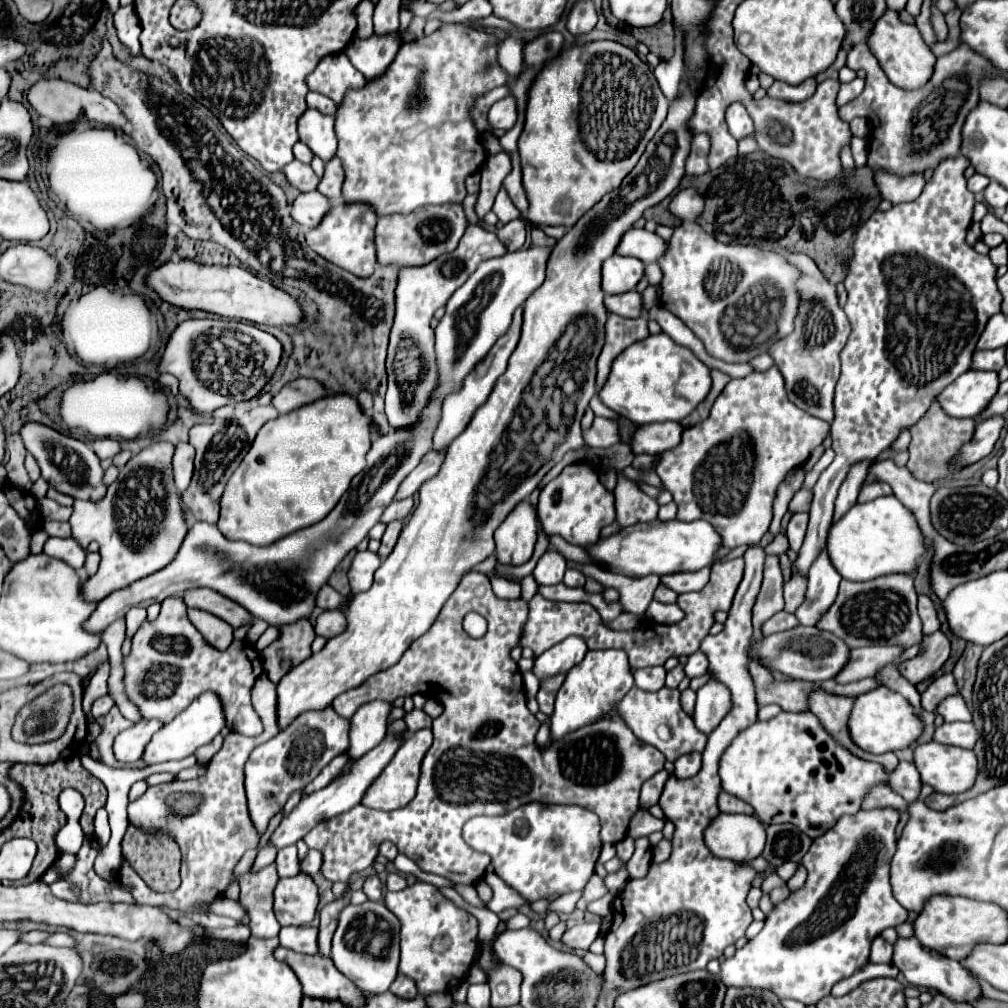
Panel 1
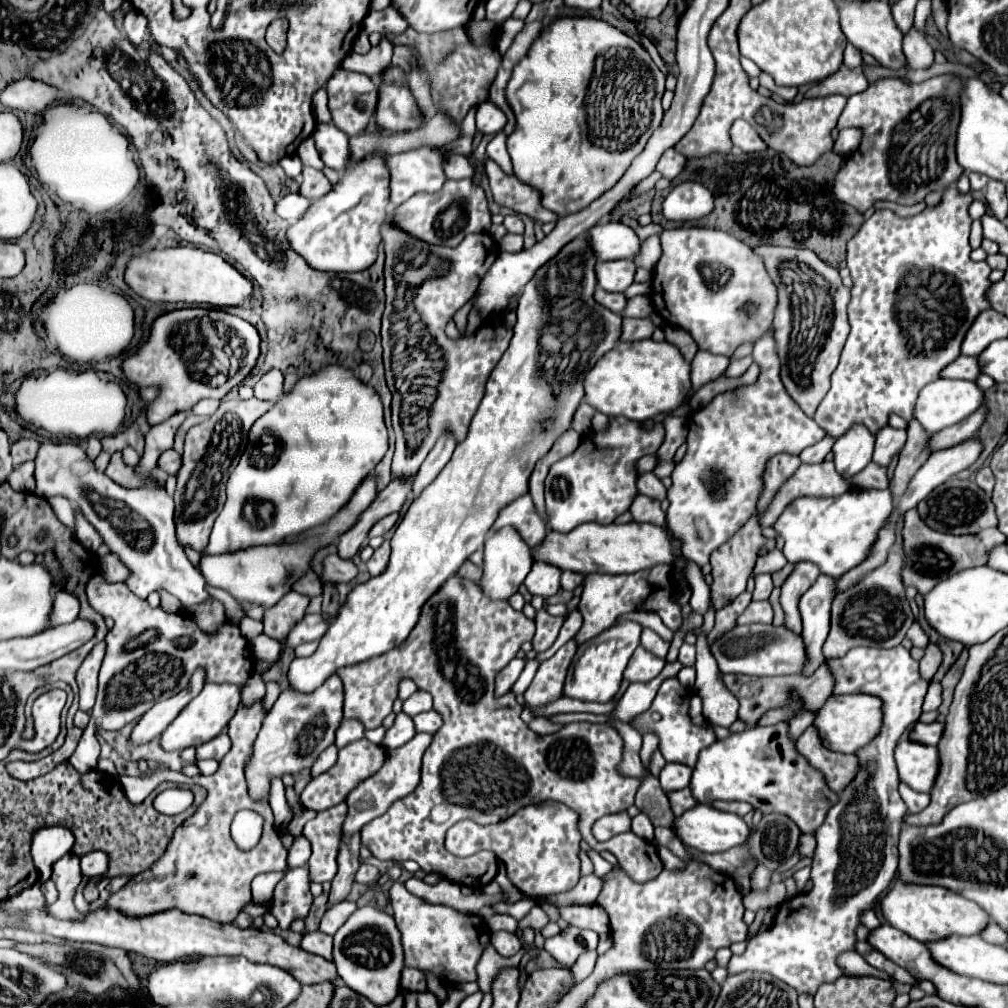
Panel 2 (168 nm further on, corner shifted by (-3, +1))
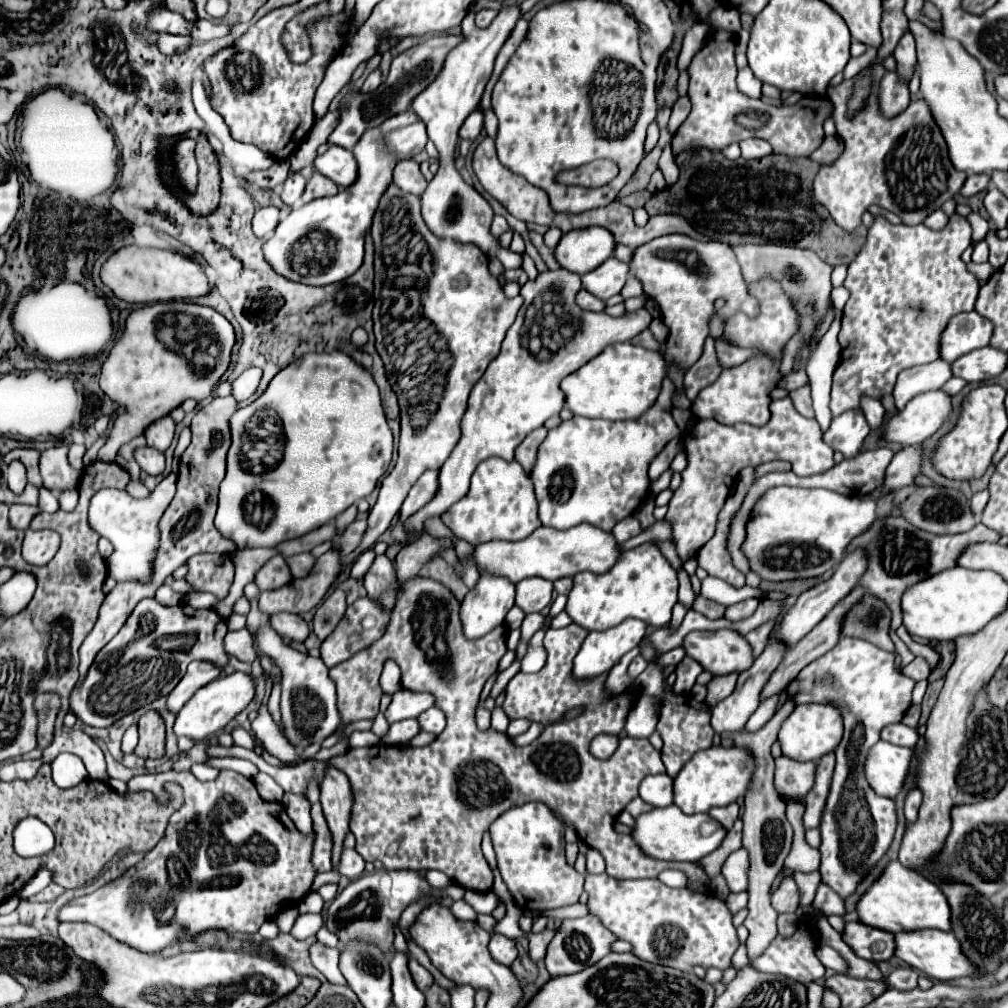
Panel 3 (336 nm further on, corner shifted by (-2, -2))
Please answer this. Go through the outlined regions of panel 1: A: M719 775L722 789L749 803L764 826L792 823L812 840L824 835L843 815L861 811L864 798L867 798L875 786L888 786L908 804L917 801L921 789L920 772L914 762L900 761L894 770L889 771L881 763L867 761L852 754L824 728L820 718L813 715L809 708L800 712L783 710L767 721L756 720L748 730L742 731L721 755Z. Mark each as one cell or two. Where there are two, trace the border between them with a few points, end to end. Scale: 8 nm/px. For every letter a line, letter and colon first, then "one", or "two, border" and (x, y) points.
A: one

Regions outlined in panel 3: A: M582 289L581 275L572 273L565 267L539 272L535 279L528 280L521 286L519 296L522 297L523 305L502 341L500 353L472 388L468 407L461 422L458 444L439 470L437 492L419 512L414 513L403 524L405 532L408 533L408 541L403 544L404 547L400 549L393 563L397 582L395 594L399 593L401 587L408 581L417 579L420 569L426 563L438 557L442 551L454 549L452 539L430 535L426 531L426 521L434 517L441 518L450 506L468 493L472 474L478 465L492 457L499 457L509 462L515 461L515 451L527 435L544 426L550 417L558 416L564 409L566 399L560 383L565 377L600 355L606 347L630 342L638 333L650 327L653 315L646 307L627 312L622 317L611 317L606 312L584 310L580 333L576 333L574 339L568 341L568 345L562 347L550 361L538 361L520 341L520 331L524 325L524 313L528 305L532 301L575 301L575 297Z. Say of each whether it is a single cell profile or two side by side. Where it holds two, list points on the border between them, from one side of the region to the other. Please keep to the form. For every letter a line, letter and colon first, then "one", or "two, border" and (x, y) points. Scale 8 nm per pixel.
A: one

